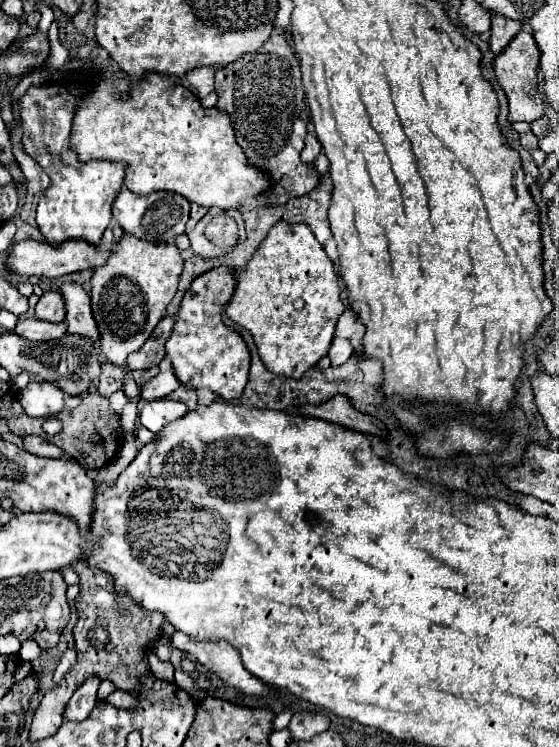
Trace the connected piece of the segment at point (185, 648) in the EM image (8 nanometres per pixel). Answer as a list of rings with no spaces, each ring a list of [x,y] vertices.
[[[174,632],[170,638],[172,648],[178,648],[186,654],[190,654],[198,664],[202,664],[206,670],[220,676],[226,684],[238,688],[244,694],[250,696],[264,696],[274,692],[270,686],[254,678],[240,660],[240,654],[236,648],[232,648],[226,642],[208,642],[208,640],[196,640],[188,634]]]

